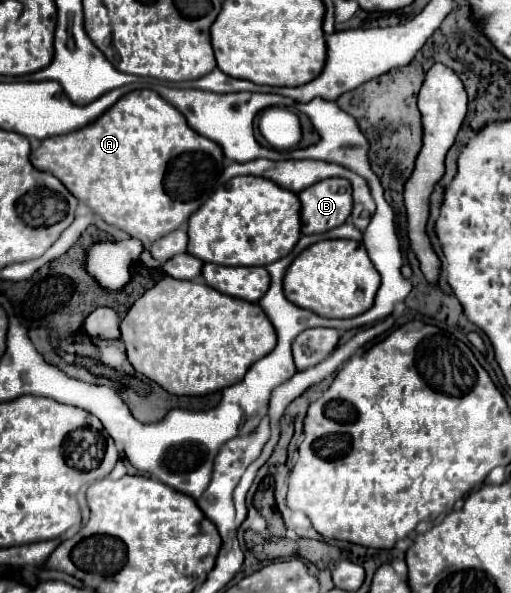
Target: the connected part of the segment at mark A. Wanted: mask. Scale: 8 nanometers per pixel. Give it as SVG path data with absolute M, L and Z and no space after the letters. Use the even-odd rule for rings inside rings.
M152 89L126 93L94 123L68 135L44 139L32 155L36 169L58 177L74 197L86 203L106 223L142 241L144 253L140 255L140 261L150 269L158 269L162 263L150 255L148 245L186 223L202 205L202 193L210 179L216 179L224 169L224 153L220 145L198 135L186 123L184 115ZM184 155L188 157L182 161L190 161L190 167L198 167L198 177L194 179L196 191L192 187L190 195L184 195L182 201L170 197L162 183L168 163L174 163Z

